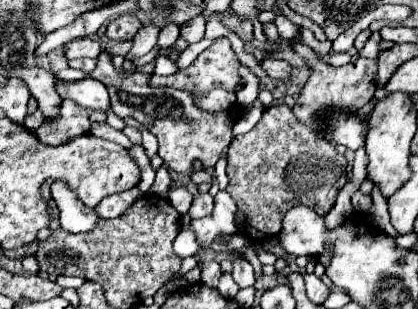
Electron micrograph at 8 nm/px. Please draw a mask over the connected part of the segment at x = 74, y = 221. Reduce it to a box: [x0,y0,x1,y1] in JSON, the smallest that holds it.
[51,182,101,232]

